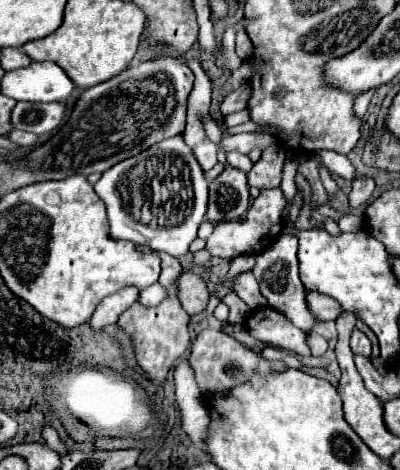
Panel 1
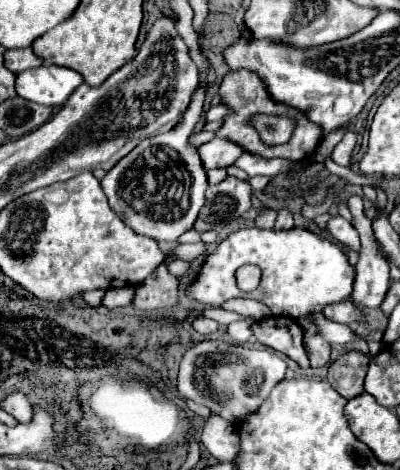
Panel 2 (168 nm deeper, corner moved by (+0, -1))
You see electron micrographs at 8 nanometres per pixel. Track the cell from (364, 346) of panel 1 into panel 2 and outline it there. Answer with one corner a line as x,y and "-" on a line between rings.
348,352
338,360
330,362
326,382
340,392
344,398
352,398
364,392
364,376
368,370
370,358
360,352

